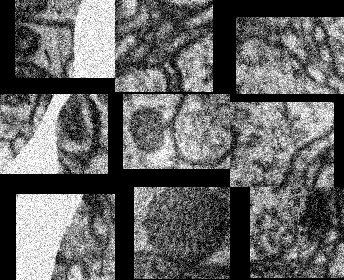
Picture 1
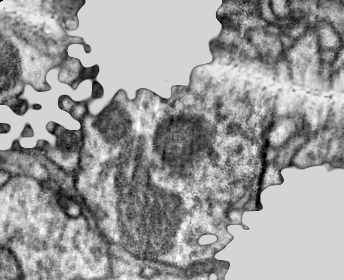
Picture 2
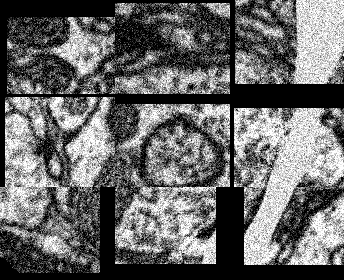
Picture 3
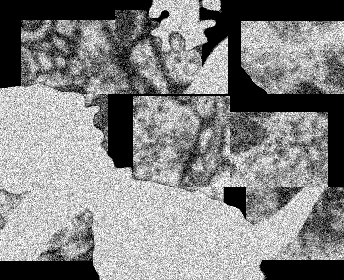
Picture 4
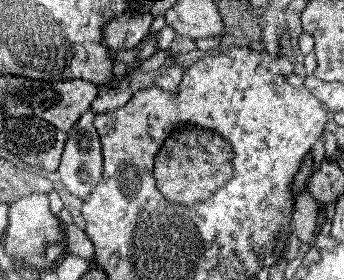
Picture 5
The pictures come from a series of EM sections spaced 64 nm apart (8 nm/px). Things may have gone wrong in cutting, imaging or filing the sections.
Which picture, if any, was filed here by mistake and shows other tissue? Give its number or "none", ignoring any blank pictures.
none

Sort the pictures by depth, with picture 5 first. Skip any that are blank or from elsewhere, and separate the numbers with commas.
5, 1, 3, 2, 4

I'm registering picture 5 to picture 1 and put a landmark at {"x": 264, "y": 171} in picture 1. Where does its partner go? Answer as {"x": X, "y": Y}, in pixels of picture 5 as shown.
{"x": 263, "y": 182}

